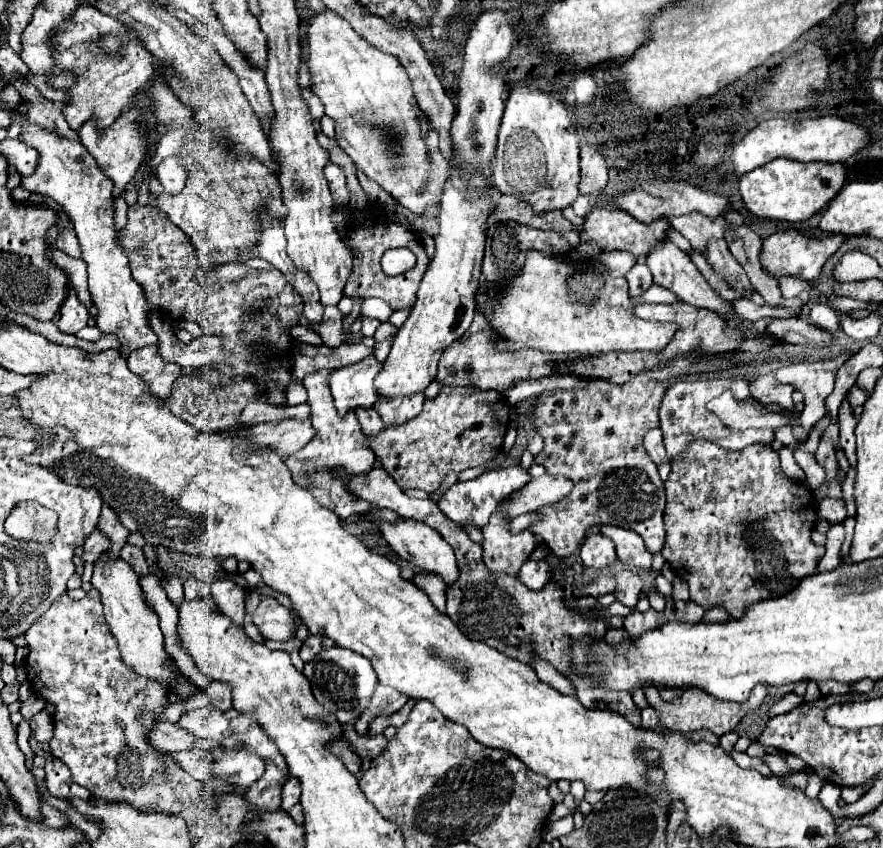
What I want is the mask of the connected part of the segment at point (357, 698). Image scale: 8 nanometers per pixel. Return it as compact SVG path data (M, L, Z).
M330 647L330 649L320 651L318 657L314 657L314 663L304 665L302 673L310 681L316 701L322 703L326 711L336 715L336 719L342 725L352 723L354 719L360 717L360 713L368 707L372 693L378 685L378 677L374 673L370 661L358 653L354 653L350 649L342 649L342 647Z

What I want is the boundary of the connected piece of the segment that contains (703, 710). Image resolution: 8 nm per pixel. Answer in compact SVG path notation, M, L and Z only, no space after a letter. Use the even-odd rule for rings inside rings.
M756 685L752 689L752 693L750 693L750 699L746 703L742 703L742 705L730 703L730 701L718 701L718 699L710 697L708 693L696 689L696 687L690 687L690 689L682 691L680 697L674 699L674 701L662 701L658 689L654 689L654 687L644 689L644 693L646 693L648 703L652 707L656 707L656 711L660 715L662 727L666 727L668 731L674 731L674 733L692 733L692 731L704 729L704 731L714 733L716 737L722 737L724 733L734 731L734 727L742 721L744 715L748 715L748 711L754 711L754 709L758 709L762 705L762 701L766 697L766 687L764 685Z

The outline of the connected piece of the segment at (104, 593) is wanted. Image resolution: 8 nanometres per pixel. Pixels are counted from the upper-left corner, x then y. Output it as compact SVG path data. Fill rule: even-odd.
M100 557L96 563L94 563L92 585L100 591L100 597L104 603L106 623L118 641L118 649L122 653L122 661L126 663L126 667L134 669L134 673L138 673L142 677L148 677L148 679L160 683L162 689L170 697L172 695L178 699L190 697L190 695L176 695L174 685L180 683L182 677L180 677L178 667L174 667L172 657L164 649L164 635L162 635L160 625L158 625L158 615L146 605L140 583L138 583L138 575L134 575L130 565L122 559L108 561L108 559Z

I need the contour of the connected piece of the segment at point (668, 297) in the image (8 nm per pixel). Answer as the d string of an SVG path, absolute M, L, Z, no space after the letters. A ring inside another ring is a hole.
M652 285L642 297L634 299L634 303L676 303L676 295L664 287L658 287L658 285Z

